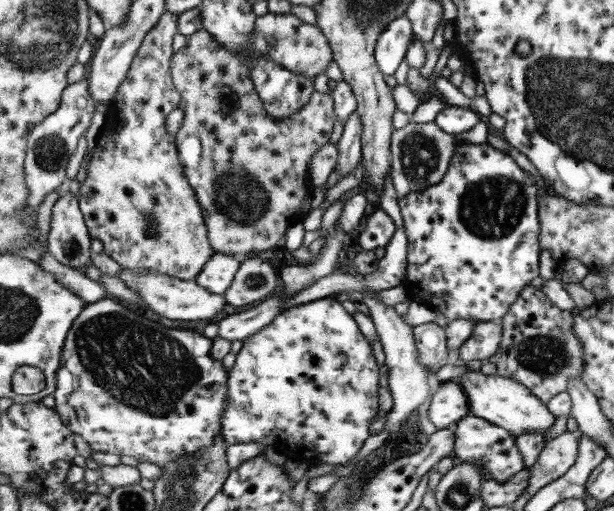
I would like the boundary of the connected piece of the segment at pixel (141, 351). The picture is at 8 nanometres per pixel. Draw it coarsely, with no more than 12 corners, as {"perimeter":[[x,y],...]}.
{"perimeter":[[116,297],[53,393],[94,451],[162,468],[223,430],[224,359]]}

